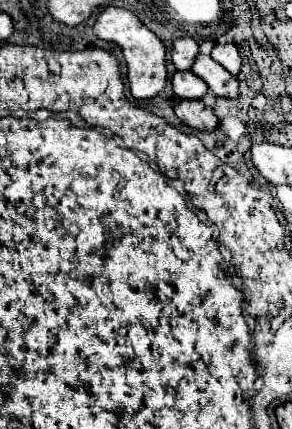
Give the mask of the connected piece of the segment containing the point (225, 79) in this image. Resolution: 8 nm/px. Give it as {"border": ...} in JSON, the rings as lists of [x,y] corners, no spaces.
{"border":[[[198,55],[192,71],[208,83],[212,95],[230,99],[238,97],[238,79],[230,75],[224,67],[220,67],[214,59],[210,59],[210,55]]]}

